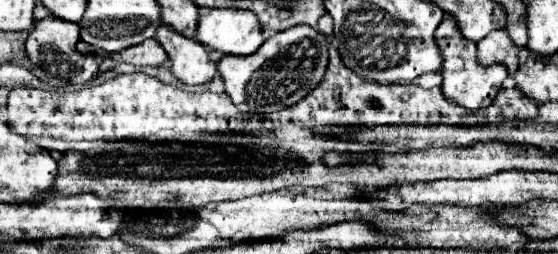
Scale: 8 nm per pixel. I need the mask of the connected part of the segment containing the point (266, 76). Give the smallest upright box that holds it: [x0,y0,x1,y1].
[217,25,327,113]

